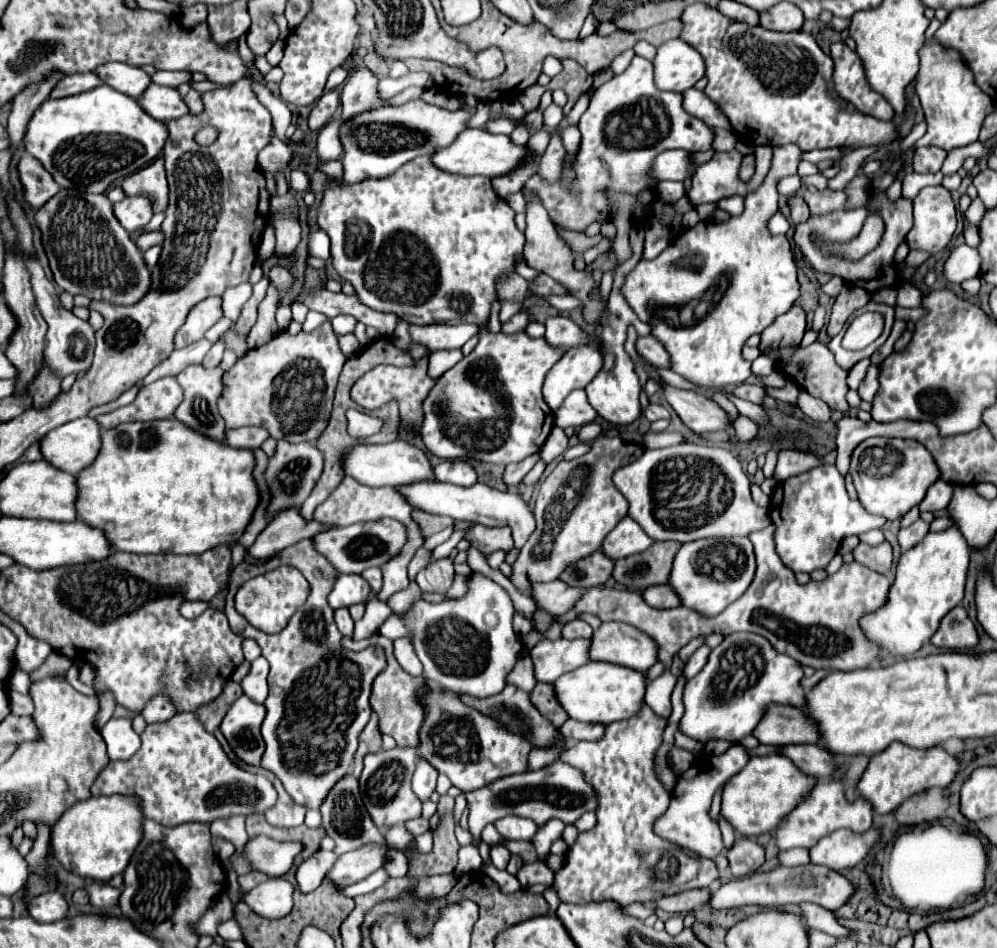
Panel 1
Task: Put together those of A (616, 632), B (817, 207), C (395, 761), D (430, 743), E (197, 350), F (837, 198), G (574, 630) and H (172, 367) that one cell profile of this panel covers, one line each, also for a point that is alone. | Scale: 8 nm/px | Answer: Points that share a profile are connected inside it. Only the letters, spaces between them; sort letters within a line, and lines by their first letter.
A
B F
C
D
E H
G

